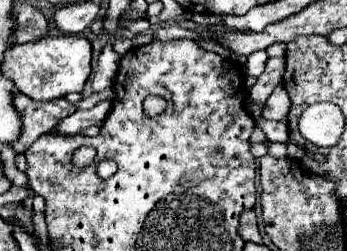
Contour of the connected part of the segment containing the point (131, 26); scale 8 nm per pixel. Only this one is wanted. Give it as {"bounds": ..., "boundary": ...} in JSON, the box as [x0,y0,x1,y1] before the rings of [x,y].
{"bounds":[124,19,151,34],"boundary":[[[146,19],[128,21],[124,26],[134,34],[147,33],[151,29],[151,24]]]}

